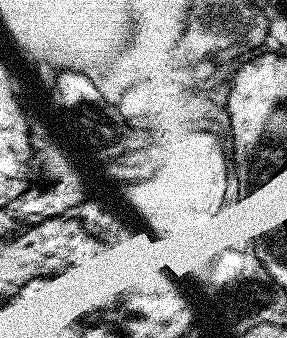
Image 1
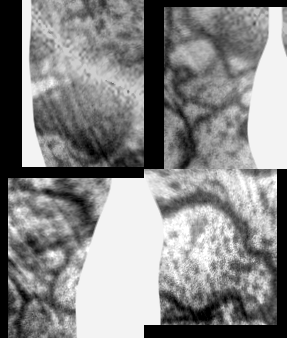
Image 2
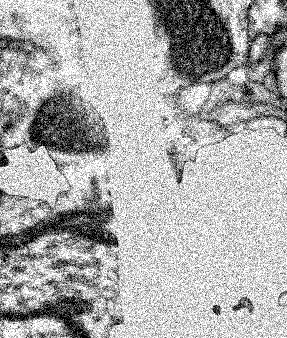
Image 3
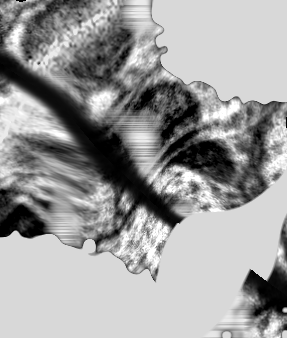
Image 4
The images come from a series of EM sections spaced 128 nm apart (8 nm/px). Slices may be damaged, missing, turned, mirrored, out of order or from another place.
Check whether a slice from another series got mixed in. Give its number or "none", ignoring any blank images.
none

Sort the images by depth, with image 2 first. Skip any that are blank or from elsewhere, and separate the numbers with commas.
2, 4, 3, 1

